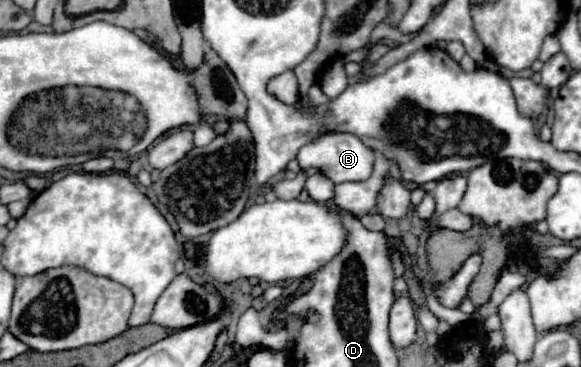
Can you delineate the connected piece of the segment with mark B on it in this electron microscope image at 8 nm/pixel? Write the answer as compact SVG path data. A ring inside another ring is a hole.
M325 133L323 137L307 143L299 149L297 161L301 169L317 169L325 177L329 177L333 183L345 183L345 181L367 181L373 173L375 163L375 151L367 147L357 135L353 133Z

